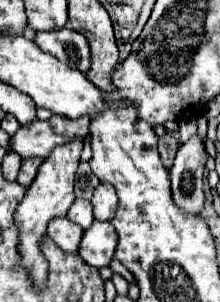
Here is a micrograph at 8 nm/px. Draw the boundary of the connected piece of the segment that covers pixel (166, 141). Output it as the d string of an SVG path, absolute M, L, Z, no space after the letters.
M169 132L159 138L159 154L161 154L161 160L163 160L163 166L165 168L171 168L173 158L177 154L177 148L179 148L179 142Z

